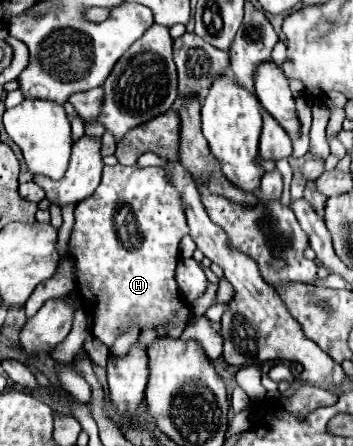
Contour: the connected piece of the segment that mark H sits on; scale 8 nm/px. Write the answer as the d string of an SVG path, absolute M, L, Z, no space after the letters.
M120 163L114 167L104 167L102 183L98 185L96 193L84 201L84 205L76 205L68 253L74 263L78 291L82 297L86 297L92 311L92 335L108 349L114 345L114 339L126 333L132 321L136 321L138 329L142 331L144 327L156 329L164 321L184 321L184 325L188 325L194 319L192 311L182 303L174 279L178 245L186 231L188 223L184 201L162 167L124 167Z

